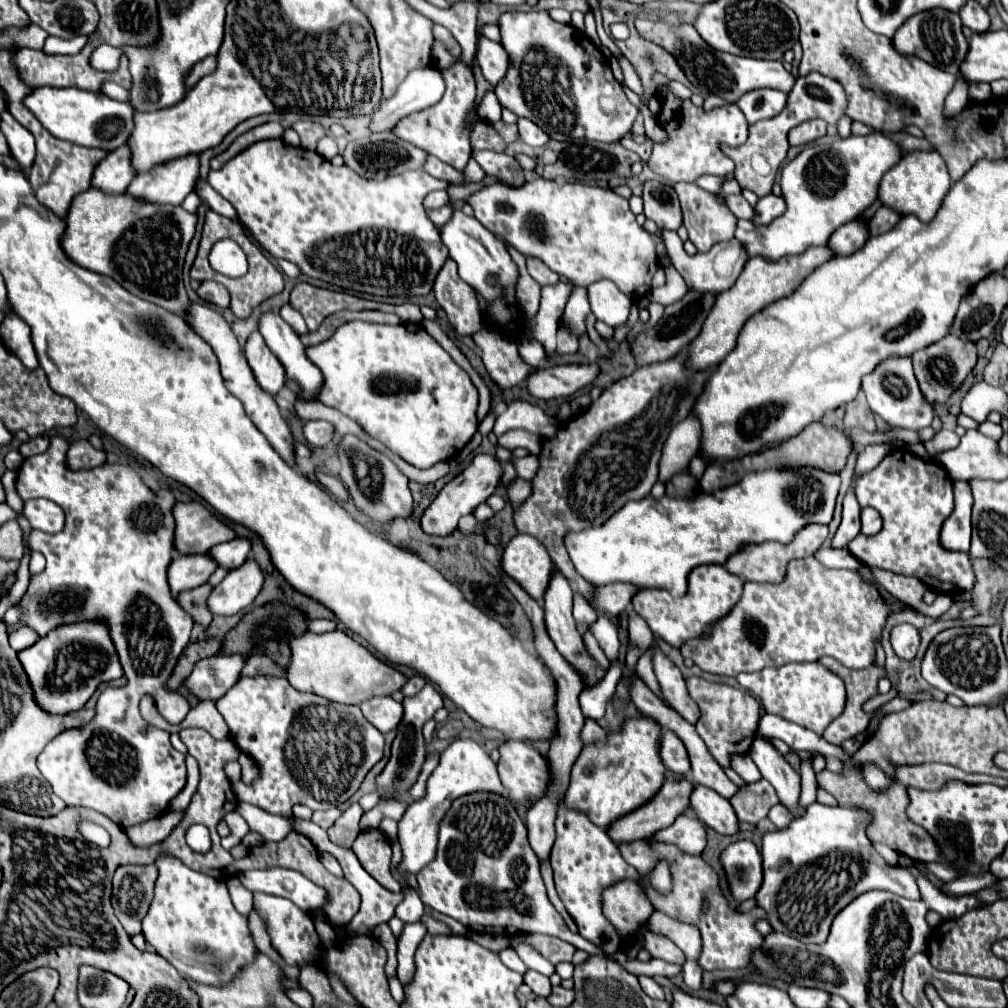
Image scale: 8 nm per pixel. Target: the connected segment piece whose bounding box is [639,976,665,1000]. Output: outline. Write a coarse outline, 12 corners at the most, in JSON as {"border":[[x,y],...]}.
{"border":[[639,976],[643,992],[663,1000],[661,986],[651,976]]}

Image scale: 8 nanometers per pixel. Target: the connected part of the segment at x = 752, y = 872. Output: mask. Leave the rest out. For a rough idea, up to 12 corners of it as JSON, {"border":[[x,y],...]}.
{"border":[[751,840],[733,842],[721,862],[735,900],[753,898],[763,882]]}

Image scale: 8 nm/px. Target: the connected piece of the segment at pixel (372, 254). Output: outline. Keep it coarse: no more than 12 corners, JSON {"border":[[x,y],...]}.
{"border":[[263,140],[209,184],[273,258],[375,296],[447,260],[423,170]]}

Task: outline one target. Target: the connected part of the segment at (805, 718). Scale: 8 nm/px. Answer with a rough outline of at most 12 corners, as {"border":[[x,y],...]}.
{"border":[[821,662],[743,672],[767,714],[823,734],[845,706]]}

